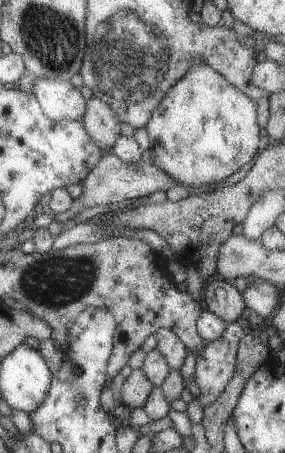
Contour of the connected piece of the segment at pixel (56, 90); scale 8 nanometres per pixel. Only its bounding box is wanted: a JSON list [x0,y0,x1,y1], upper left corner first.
[32,78,86,122]

